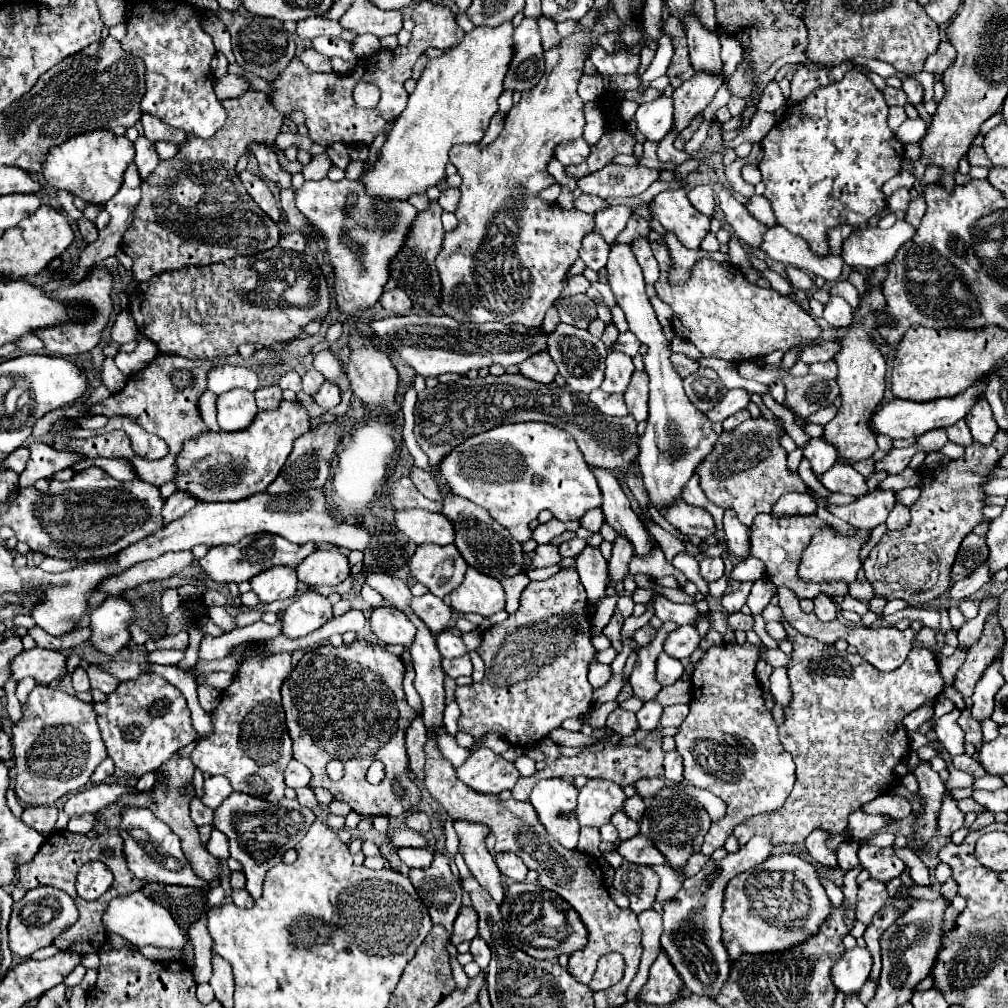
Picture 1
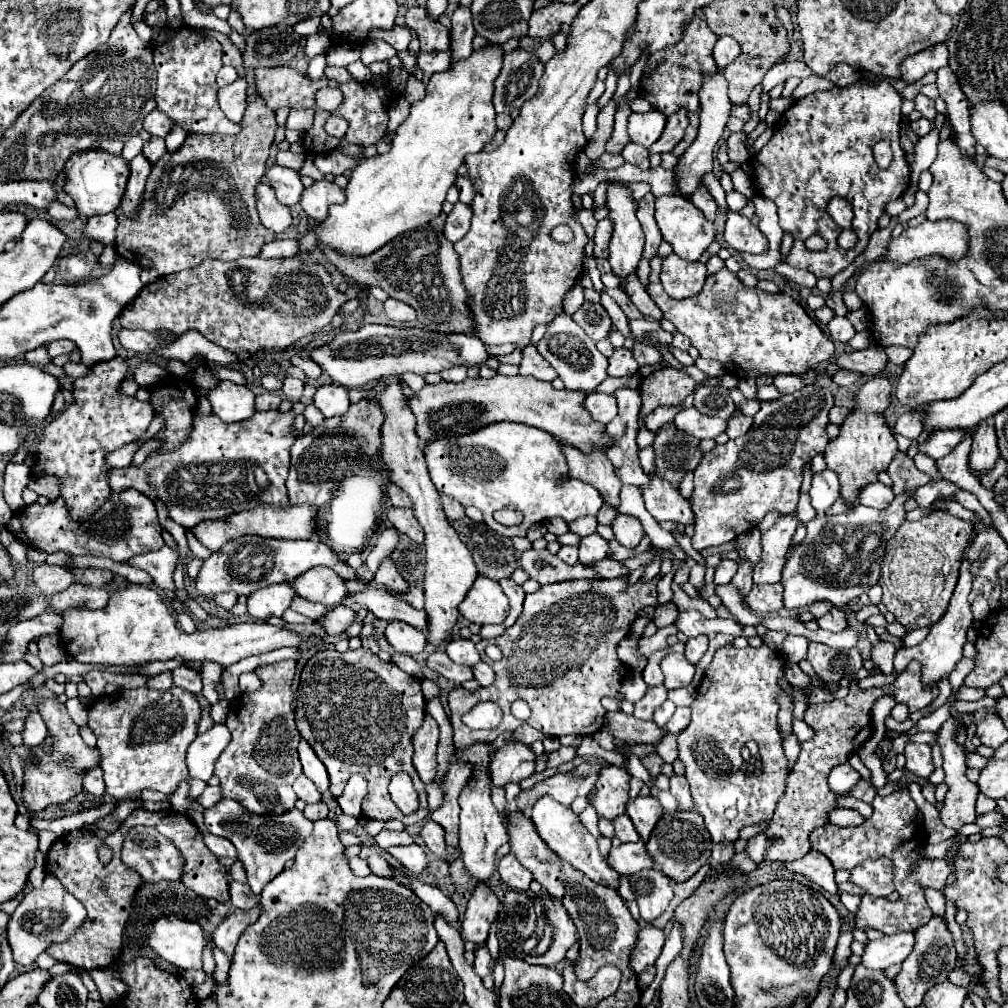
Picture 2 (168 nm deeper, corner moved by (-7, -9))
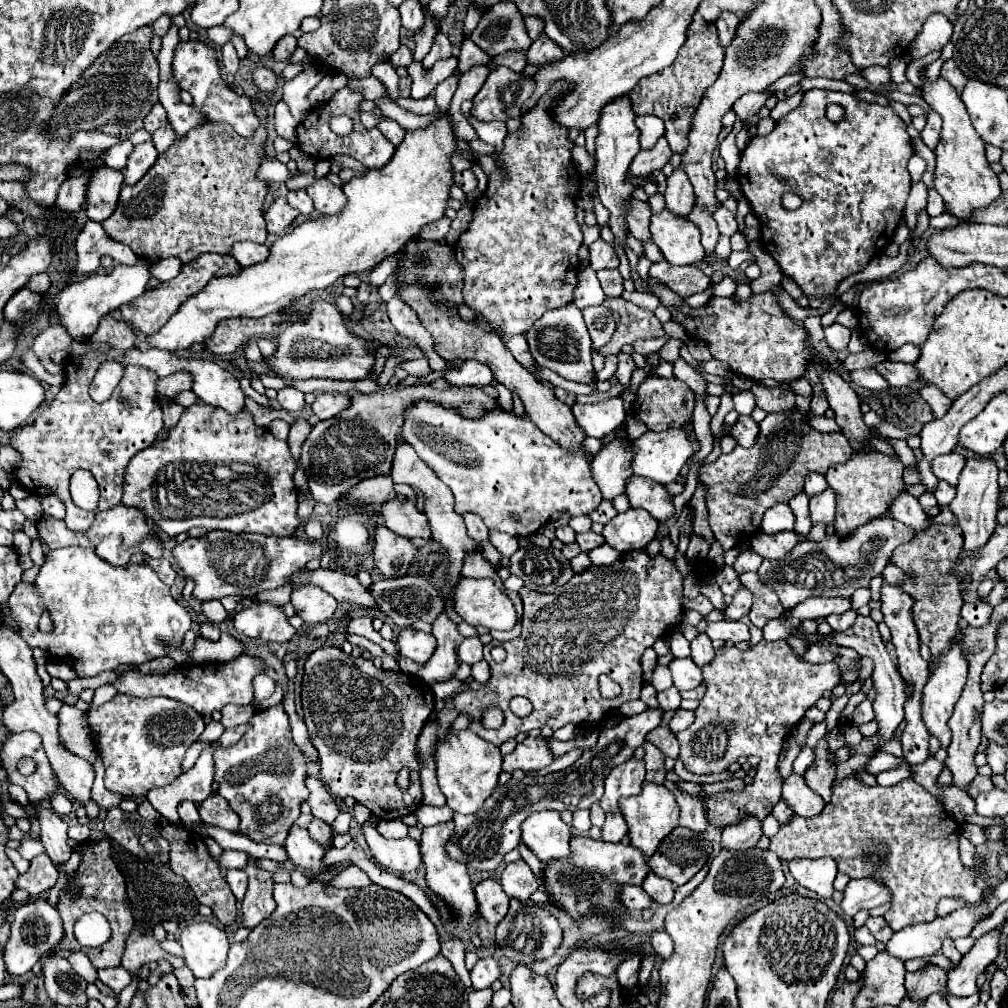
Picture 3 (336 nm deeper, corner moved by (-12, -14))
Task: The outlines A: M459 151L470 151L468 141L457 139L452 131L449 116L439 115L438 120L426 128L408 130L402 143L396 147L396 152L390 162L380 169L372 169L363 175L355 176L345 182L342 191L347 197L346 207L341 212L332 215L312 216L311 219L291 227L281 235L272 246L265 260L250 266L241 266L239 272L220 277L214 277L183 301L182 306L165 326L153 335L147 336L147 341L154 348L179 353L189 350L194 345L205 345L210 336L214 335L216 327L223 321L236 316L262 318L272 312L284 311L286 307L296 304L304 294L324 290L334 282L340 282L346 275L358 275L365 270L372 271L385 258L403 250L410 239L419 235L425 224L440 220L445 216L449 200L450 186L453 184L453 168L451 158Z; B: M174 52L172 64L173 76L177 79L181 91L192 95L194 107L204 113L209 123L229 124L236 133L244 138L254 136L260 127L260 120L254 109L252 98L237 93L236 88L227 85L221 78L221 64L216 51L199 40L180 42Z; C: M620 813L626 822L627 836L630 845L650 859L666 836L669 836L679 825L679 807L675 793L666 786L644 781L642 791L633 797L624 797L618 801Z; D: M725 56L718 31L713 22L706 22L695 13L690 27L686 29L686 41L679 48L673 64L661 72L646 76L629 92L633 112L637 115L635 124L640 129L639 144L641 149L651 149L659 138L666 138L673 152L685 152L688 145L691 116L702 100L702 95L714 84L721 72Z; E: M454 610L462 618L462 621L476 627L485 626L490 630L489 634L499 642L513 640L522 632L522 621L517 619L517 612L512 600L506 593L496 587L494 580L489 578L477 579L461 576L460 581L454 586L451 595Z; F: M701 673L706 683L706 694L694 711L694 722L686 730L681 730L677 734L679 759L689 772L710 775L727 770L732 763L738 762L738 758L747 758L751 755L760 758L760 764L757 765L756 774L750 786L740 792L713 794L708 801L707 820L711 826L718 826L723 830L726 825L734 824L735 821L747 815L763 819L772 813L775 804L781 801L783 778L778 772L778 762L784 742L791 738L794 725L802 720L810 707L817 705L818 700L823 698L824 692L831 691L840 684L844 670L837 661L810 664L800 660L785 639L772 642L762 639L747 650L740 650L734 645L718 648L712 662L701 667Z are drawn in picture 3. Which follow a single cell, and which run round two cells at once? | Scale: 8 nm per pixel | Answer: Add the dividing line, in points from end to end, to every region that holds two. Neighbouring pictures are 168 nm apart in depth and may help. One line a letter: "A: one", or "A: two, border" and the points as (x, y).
A: one
B: one
C: one
D: two, border (637, 115), (643, 113), (654, 113), (657, 115), (664, 125), (664, 136)
E: two, border (517, 619), (509, 630), (490, 630)
F: one

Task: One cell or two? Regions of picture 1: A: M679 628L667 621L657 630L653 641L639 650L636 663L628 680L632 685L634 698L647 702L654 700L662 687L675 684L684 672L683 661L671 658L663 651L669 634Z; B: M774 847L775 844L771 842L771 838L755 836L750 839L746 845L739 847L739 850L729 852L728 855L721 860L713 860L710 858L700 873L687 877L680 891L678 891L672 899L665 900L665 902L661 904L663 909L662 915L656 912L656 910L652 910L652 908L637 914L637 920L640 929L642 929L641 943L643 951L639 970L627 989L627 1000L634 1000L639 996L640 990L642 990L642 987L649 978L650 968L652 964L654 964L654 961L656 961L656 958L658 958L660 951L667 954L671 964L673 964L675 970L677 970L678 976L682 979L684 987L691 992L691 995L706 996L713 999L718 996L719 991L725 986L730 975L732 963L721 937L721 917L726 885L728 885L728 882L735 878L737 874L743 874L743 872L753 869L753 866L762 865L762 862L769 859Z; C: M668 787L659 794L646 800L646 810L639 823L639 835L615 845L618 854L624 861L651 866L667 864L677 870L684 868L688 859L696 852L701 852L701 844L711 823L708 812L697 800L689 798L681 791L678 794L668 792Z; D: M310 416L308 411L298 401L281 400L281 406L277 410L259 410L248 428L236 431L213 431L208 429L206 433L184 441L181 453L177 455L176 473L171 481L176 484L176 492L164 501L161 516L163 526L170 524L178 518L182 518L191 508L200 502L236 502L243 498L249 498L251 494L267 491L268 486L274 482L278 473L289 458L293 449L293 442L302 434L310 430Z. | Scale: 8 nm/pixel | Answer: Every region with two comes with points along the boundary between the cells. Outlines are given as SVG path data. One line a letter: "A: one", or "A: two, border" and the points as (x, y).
A: two, border (662, 650), (656, 659), (655, 675), (656, 679), (663, 686)
B: two, border (662, 914), (662, 932), (659, 942), (663, 950)
C: two, border (639, 835), (644, 835), (657, 848), (667, 863)
D: two, border (176, 491), (184, 490), (198, 501)

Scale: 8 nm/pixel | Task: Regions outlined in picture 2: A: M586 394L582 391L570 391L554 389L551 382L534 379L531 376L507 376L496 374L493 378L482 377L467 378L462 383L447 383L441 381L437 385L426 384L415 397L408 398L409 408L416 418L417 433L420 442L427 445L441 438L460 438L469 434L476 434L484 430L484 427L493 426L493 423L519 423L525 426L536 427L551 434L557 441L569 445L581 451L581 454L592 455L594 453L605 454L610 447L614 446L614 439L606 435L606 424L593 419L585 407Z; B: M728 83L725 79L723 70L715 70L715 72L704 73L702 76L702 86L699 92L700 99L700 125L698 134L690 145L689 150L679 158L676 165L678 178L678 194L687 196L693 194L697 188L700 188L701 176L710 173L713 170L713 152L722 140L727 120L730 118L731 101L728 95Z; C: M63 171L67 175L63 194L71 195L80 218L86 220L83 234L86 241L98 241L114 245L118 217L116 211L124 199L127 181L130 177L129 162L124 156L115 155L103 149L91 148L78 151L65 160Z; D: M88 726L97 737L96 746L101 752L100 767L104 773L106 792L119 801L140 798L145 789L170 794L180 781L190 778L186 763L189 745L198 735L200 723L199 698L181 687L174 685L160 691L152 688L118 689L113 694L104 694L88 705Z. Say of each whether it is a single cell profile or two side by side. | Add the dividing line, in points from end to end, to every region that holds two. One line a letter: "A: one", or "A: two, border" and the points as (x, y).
A: one
B: one
C: two, border (115, 212), (95, 214), (85, 219)
D: one

